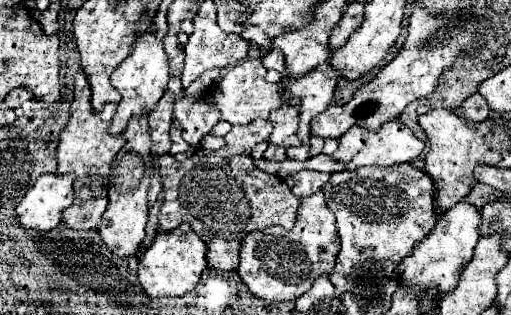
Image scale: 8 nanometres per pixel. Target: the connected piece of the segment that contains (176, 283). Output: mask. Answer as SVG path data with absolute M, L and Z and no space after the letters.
M181 223L177 229L167 233L157 233L153 245L145 251L139 261L139 281L149 297L181 297L195 289L201 279L201 273L207 269L205 259L207 247L191 231L187 223Z

